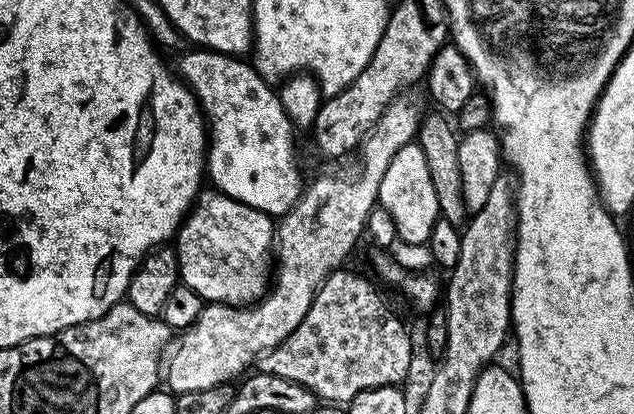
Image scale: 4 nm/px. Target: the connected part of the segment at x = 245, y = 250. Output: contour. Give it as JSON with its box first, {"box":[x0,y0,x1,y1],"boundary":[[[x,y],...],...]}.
{"box":[176,190,276,306],"boundary":[[[217,190],[199,192],[194,207],[182,221],[176,237],[178,274],[181,283],[192,286],[203,301],[215,304],[249,306],[262,299],[272,280],[272,253],[276,248],[276,224],[266,212],[256,210]]]}

